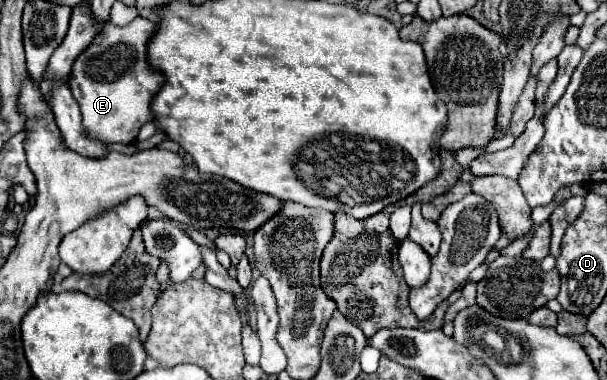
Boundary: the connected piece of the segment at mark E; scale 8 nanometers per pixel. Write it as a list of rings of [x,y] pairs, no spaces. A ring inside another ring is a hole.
[[[140,16],[128,26],[114,26],[108,22],[94,42],[76,58],[68,76],[68,86],[80,106],[82,128],[88,138],[104,144],[130,144],[136,140],[140,126],[152,120],[150,100],[164,82],[162,74],[154,72],[146,62],[146,42],[154,28],[154,22]]]

